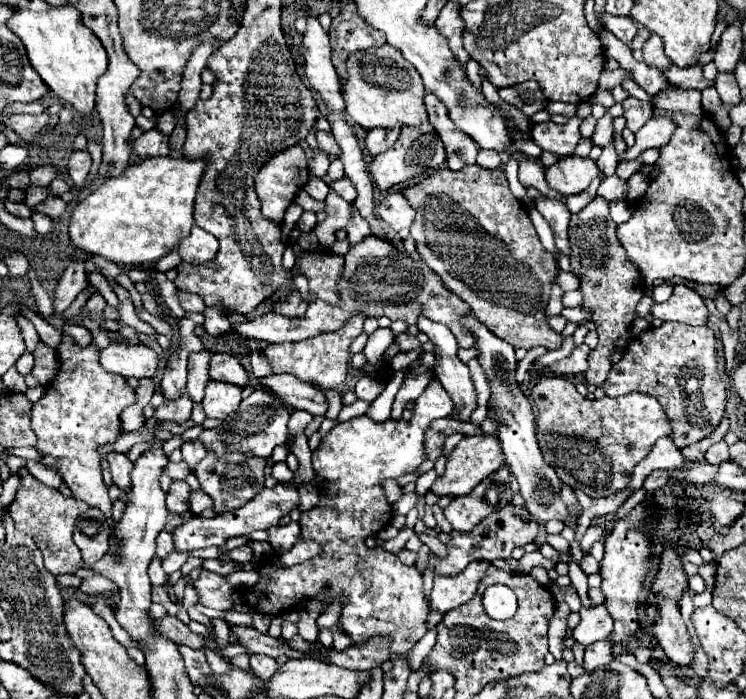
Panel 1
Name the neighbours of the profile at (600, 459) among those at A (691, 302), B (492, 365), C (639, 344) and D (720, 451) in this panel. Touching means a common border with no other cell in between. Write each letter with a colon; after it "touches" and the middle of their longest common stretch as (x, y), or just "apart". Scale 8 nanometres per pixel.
A: apart
B: touches (543, 456)
C: touches (654, 398)
D: apart

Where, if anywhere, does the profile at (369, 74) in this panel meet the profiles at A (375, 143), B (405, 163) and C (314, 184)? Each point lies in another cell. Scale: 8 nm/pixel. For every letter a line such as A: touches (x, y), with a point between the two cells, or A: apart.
A: touches (382, 127)
B: touches (413, 125)
C: apart

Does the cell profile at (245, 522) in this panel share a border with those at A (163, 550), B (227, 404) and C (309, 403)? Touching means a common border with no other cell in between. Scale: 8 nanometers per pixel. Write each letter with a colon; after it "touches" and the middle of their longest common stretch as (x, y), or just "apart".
A: touches (173, 541)
B: apart
C: apart

